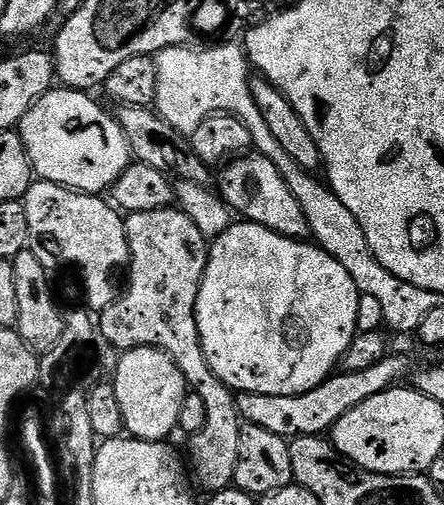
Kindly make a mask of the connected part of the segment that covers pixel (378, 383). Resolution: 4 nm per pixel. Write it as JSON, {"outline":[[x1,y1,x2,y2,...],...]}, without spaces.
{"outline":[[389,355,374,363,374,367,366,367,366,371,354,371,346,373,337,372,327,377,318,387,314,387,305,393,298,395,258,395,251,391,236,393,236,407,240,412,241,422,254,427,266,427,266,431,274,431,274,435,285,439,294,437,319,437,327,434,358,403,366,403,370,395,385,393,393,388,413,368,412,361,408,357,395,357]]}

